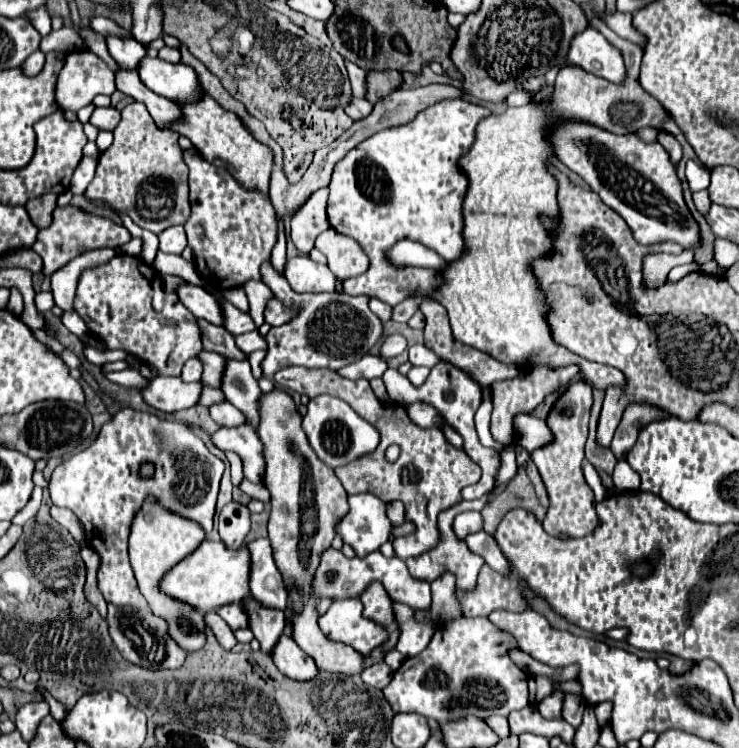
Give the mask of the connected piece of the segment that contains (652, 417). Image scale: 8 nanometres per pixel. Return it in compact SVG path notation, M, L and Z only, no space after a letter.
M629 403L627 409L623 411L623 419L615 431L615 437L613 437L613 443L611 443L611 449L615 453L617 459L625 459L627 453L631 451L631 447L635 445L637 441L637 435L639 431L653 423L653 421L661 421L661 419L669 419L671 413L663 411L661 407L657 405L651 405L651 403Z

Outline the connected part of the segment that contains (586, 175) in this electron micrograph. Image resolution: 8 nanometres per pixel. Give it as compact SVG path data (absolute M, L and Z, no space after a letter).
M567 123L567 129L555 137L555 153L559 153L559 159L575 171L583 181L605 201L613 211L617 211L627 225L633 231L633 237L643 243L661 243L661 241L675 241L683 249L695 249L699 247L699 225L689 213L685 201L683 201L683 189L681 179L677 175L677 169L669 157L669 153L659 143L643 143L637 135L613 135L601 129L593 129L593 125L583 123Z

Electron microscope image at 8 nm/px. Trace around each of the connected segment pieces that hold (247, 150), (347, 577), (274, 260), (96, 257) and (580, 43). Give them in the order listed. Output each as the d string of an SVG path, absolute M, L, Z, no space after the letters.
M209 95L201 97L201 101L197 101L197 103L181 107L181 109L183 109L183 121L171 125L173 131L185 135L201 151L205 161L209 161L213 165L219 165L219 167L227 169L229 173L233 173L233 177L237 179L237 183L243 185L243 189L259 191L263 195L269 193L271 171L273 171L273 165L275 165L273 151L267 145L263 145L261 141L257 141L243 127L241 119L235 113L225 111Z
M325 549L321 553L321 561L319 561L319 567L309 583L311 587L311 597L319 597L319 599L351 599L351 597L361 597L361 593L371 585L379 581L385 591L391 595L393 601L399 601L399 603L405 603L409 605L411 609L429 609L431 605L431 591L429 591L429 583L423 581L423 579L415 579L409 575L407 567L405 567L405 561L401 561L399 557L383 557L379 551L373 551L371 555L367 557L353 557L353 559L347 559L339 549Z
M277 217L279 225L279 233L277 236L277 243L271 252L271 263L273 267L283 275L284 267L286 263L286 236L284 230L284 224L281 218Z
M93 249L91 253L83 253L75 257L71 263L63 265L51 275L51 291L55 297L55 305L63 311L73 309L73 297L79 283L79 277L87 269L95 269L115 257L115 249Z
M587 27L579 37L575 37L575 41L571 41L571 49L565 61L546 72L549 74L545 76L547 84L554 84L559 69L568 65L579 65L581 69L615 85L623 85L623 81L627 79L621 51L609 45L607 39L593 27Z

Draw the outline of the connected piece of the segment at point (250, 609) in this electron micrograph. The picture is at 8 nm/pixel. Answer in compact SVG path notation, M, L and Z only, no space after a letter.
M245 601L245 609L249 613L249 629L253 631L255 639L261 643L261 651L265 655L273 653L283 627L285 627L285 613L275 609L259 609L255 601Z

